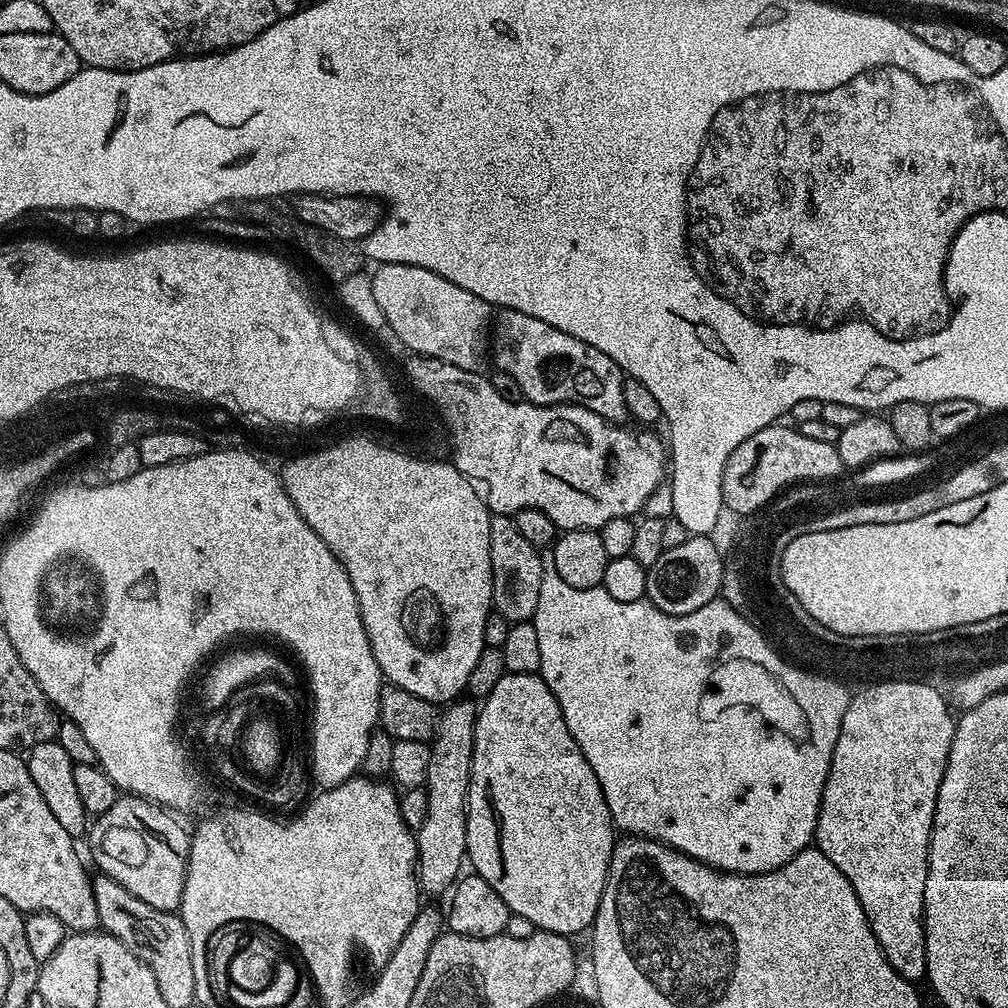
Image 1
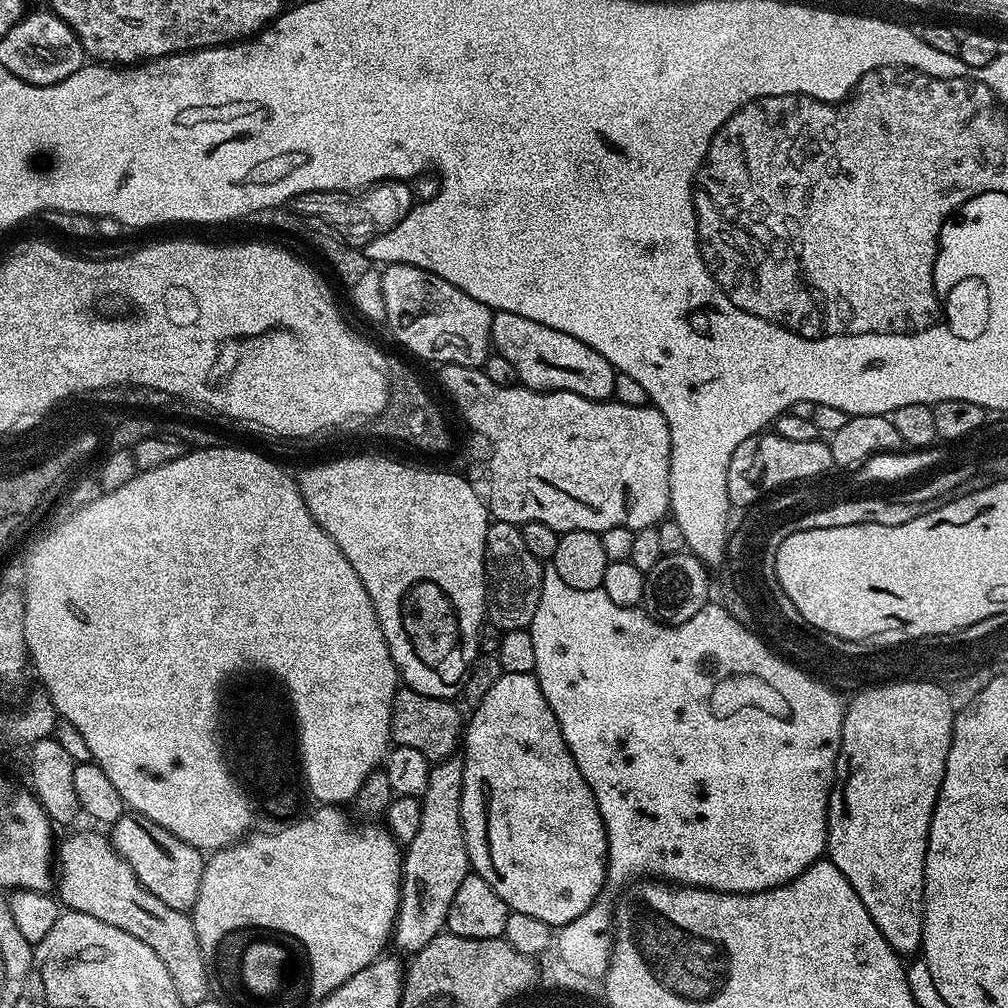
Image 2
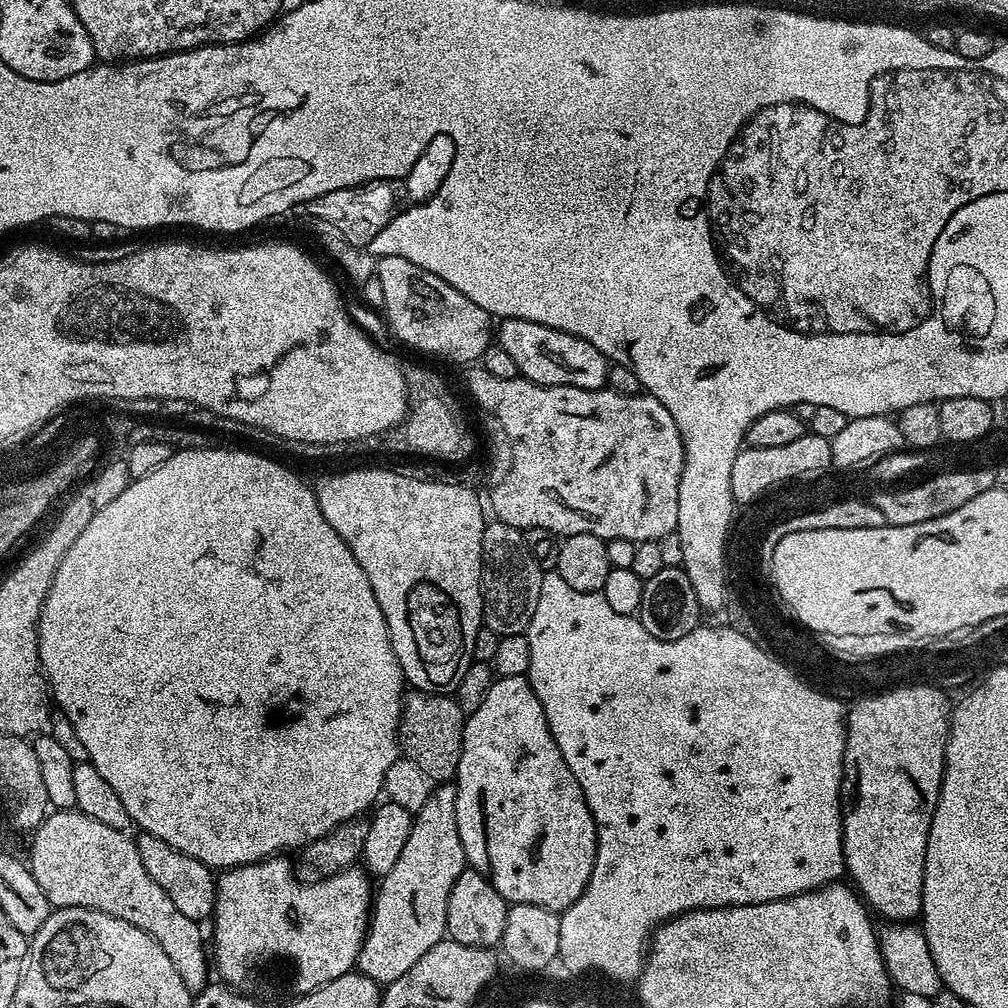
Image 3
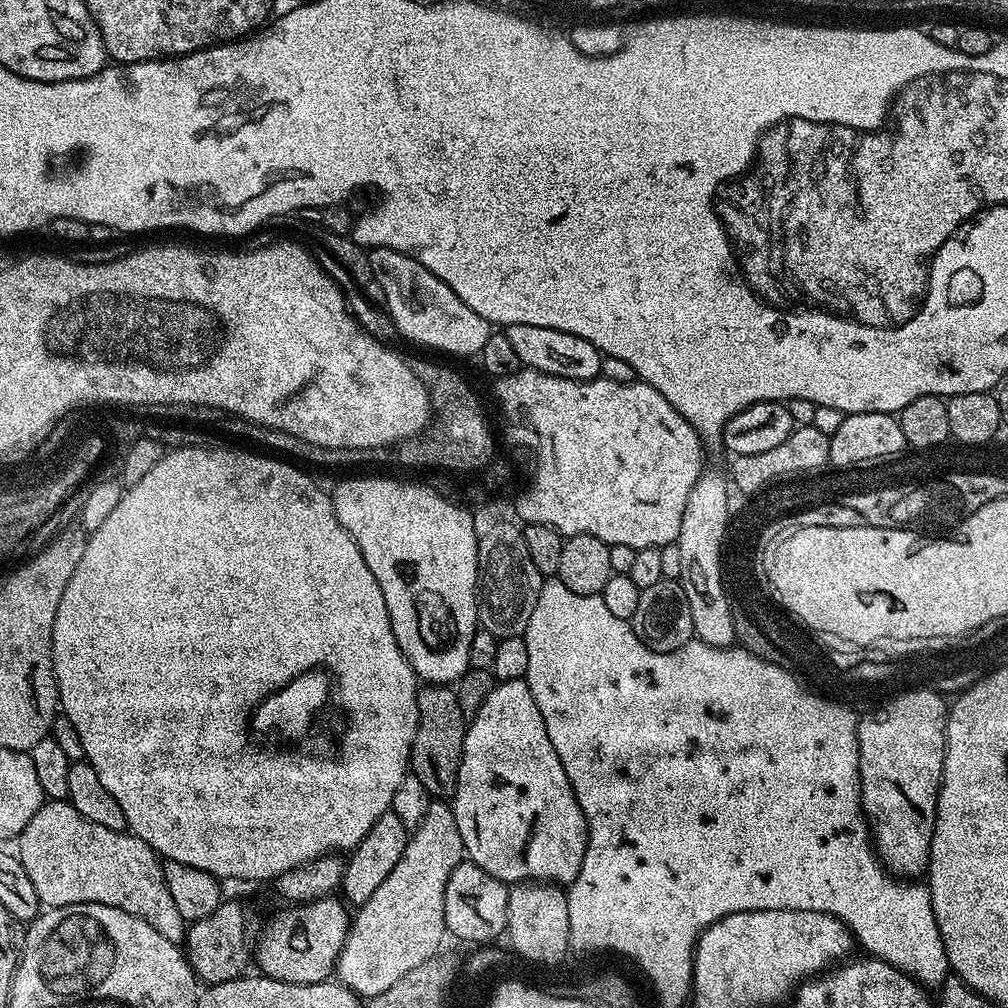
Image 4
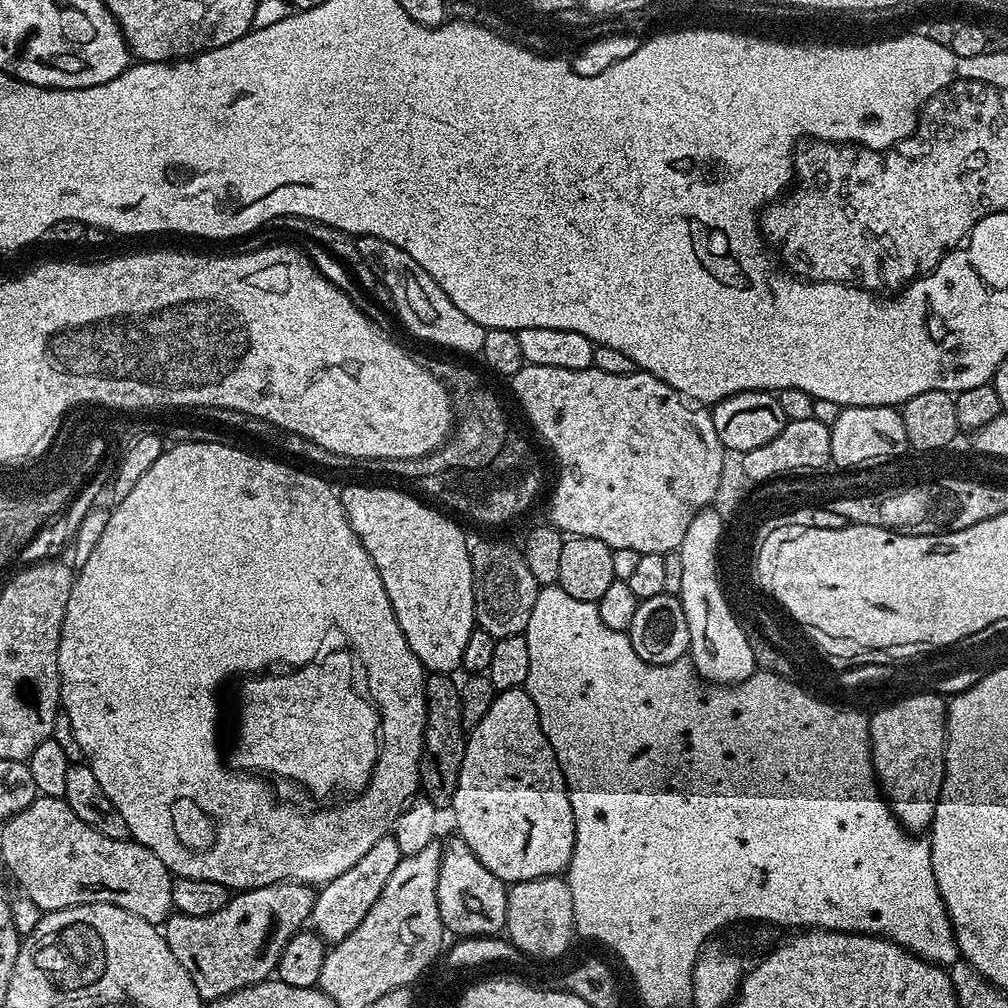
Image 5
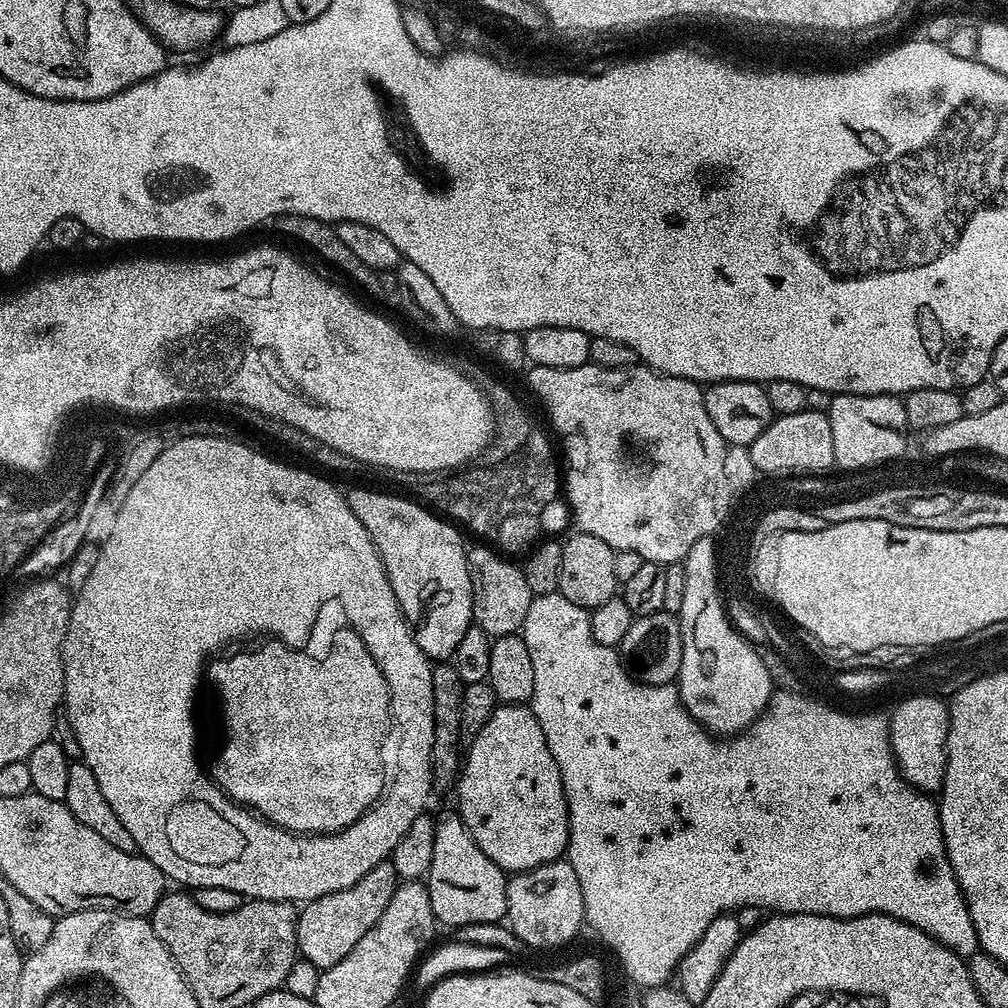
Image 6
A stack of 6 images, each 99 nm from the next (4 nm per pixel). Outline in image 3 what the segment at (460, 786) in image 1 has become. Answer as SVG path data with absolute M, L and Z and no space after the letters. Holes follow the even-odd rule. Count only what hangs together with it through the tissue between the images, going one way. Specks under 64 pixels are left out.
M440 782L433 787L430 798L426 798L426 806L414 813L410 838L406 838L406 846L402 846L402 858L394 862L394 870L390 870L379 881L374 892L370 909L368 932L364 936L364 944L360 948L358 970L364 976L374 978L377 984L387 986L393 984L430 946L445 939L448 926L448 899L450 890L454 890L454 882L458 882L458 874L466 871L464 847L458 834L458 818L456 817L456 785L452 782Z

